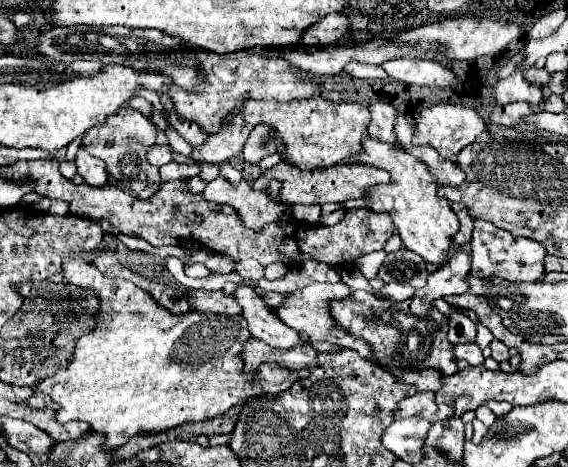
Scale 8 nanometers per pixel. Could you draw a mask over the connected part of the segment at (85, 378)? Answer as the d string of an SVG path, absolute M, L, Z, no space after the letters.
M68 259L64 265L62 265L62 277L64 277L64 283L74 283L76 287L84 289L84 291L94 291L94 295L100 299L100 307L98 311L94 313L94 329L82 337L76 339L76 347L74 347L74 355L70 359L70 363L66 365L64 371L52 375L52 377L46 377L42 379L40 383L34 385L34 393L32 397L26 401L28 407L36 407L36 409L44 409L46 407L46 397L50 397L58 409L56 409L56 421L58 423L66 423L66 421L84 421L88 423L90 427L90 433L100 433L104 437L104 443L102 447L112 451L112 449L118 449L122 445L126 445L134 435L148 435L148 433L160 433L160 431L166 431L166 429L172 429L172 427L178 427L186 421L208 421L208 419L214 419L222 413L226 413L230 407L242 403L244 399L248 397L254 397L254 395L262 395L262 393L280 393L282 389L288 389L294 381L306 377L306 369L302 371L288 371L288 369L282 369L282 367L276 367L276 365L260 365L258 367L258 379L250 379L250 375L242 373L242 361L240 361L240 351L242 351L242 345L244 341L250 337L250 331L248 331L248 325L246 325L246 319L242 315L212 315L212 313L186 313L186 315L170 315L166 309L158 307L156 301L142 289L138 289L134 283L130 281L124 281L120 277L106 277L102 275L92 263L86 263L84 259Z

